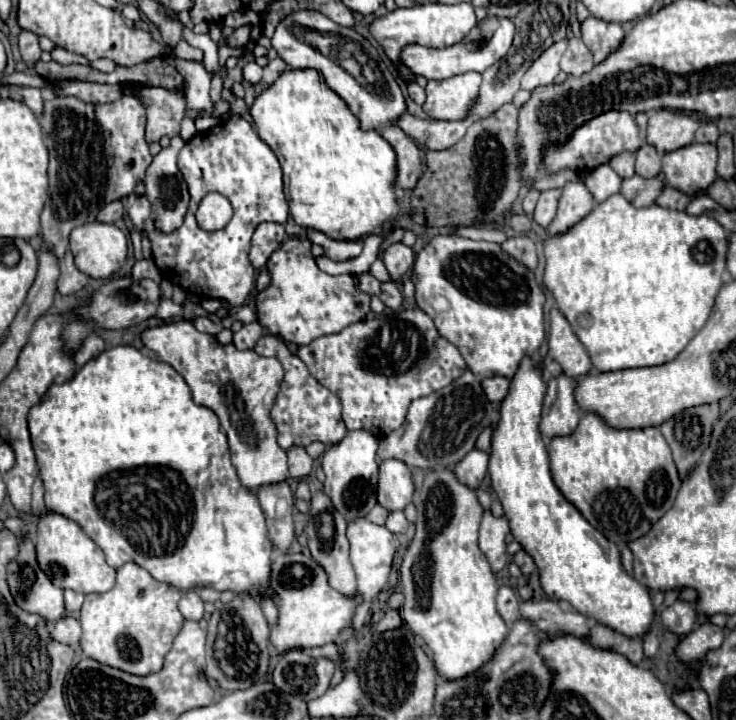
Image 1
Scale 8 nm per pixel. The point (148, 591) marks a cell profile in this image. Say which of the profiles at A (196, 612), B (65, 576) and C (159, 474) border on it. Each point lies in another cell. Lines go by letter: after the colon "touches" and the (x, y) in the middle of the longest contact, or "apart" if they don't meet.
A: touches (178, 607)
B: touches (107, 590)
C: touches (150, 574)

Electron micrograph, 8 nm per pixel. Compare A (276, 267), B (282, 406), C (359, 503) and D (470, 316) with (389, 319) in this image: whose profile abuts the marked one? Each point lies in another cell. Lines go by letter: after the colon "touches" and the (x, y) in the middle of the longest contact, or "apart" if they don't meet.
A: touches (336, 332)
B: touches (324, 386)
C: touches (366, 430)
D: touches (442, 336)

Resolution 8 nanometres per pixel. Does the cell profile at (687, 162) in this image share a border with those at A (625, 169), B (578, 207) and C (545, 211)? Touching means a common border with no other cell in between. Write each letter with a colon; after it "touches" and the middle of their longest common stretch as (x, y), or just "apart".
A: apart
B: apart
C: apart

